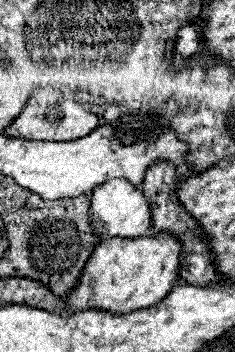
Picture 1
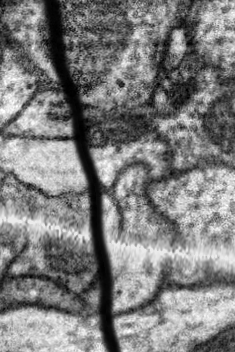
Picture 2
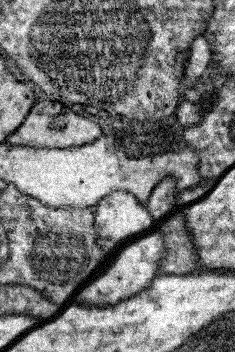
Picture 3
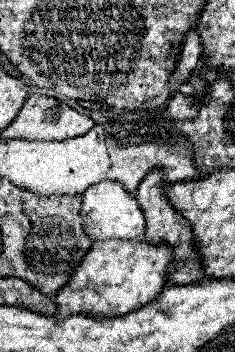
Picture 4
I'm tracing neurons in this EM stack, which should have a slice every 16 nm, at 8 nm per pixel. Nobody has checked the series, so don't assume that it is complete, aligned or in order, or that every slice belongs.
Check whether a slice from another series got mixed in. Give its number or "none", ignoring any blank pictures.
none

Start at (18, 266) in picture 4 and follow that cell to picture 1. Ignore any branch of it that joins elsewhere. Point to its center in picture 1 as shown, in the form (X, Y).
(49, 241)

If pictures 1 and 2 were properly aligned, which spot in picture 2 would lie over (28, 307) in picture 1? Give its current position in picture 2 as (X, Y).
(43, 306)

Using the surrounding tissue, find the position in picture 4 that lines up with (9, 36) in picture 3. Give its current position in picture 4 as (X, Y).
(3, 30)

